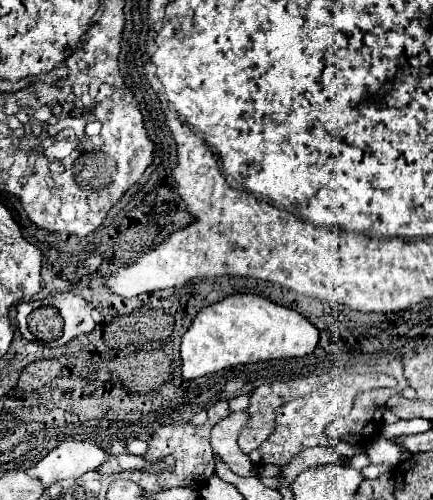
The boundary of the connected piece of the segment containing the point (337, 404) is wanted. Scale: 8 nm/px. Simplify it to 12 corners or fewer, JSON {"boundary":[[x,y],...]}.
{"boundary":[[341,374],[279,408],[275,432],[251,452],[283,468],[303,448],[337,444],[325,426],[355,394],[393,376]]}

